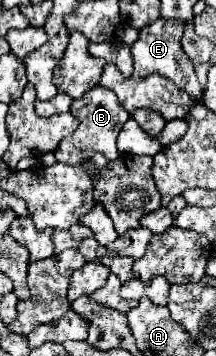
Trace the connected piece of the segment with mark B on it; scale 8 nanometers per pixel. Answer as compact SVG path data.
M94 86L82 98L72 102L70 114L78 120L78 128L58 144L58 148L54 152L58 162L76 164L76 162L82 162L84 158L92 158L94 154L102 154L108 160L116 160L120 156L116 150L116 138L118 138L118 132L122 130L124 122L130 118L130 114L120 106L120 102L112 90Z

